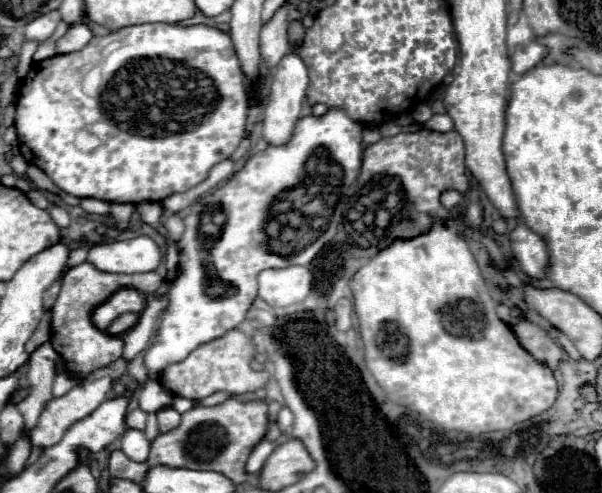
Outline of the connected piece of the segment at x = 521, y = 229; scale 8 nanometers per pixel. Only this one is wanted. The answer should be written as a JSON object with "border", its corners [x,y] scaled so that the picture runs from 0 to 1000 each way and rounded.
{"border":[[[860,454],[844,483],[867,552],[880,564],[904,564],[904,544],[910,540],[910,507],[904,487],[897,487],[897,479],[870,454]]]}

